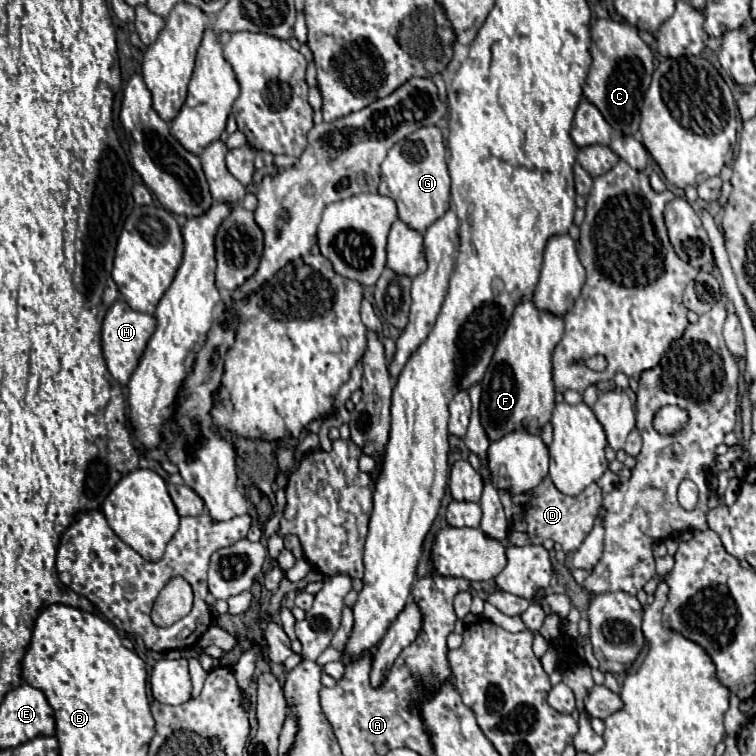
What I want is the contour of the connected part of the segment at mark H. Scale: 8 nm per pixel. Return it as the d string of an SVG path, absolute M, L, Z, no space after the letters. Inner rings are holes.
M118 300L108 308L104 324L102 324L102 352L104 352L104 360L106 360L110 374L122 386L126 386L130 376L134 374L134 370L136 370L136 366L138 366L138 362L144 354L144 348L146 348L150 336L154 334L154 330L156 330L156 318L152 314L132 310L124 300Z

